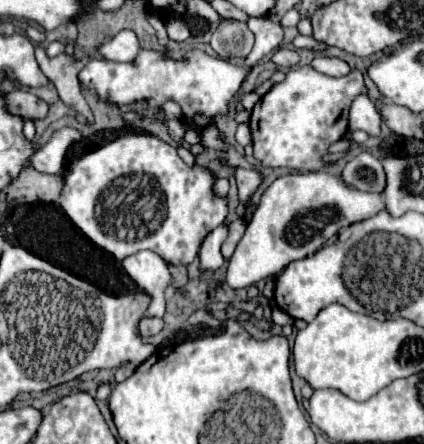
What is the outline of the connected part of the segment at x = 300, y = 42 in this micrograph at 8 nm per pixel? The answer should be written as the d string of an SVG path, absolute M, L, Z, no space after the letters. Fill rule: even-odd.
M296 36L294 46L296 48L312 48L312 50L324 50L326 48L322 42L316 42L314 38L306 38L306 36Z

